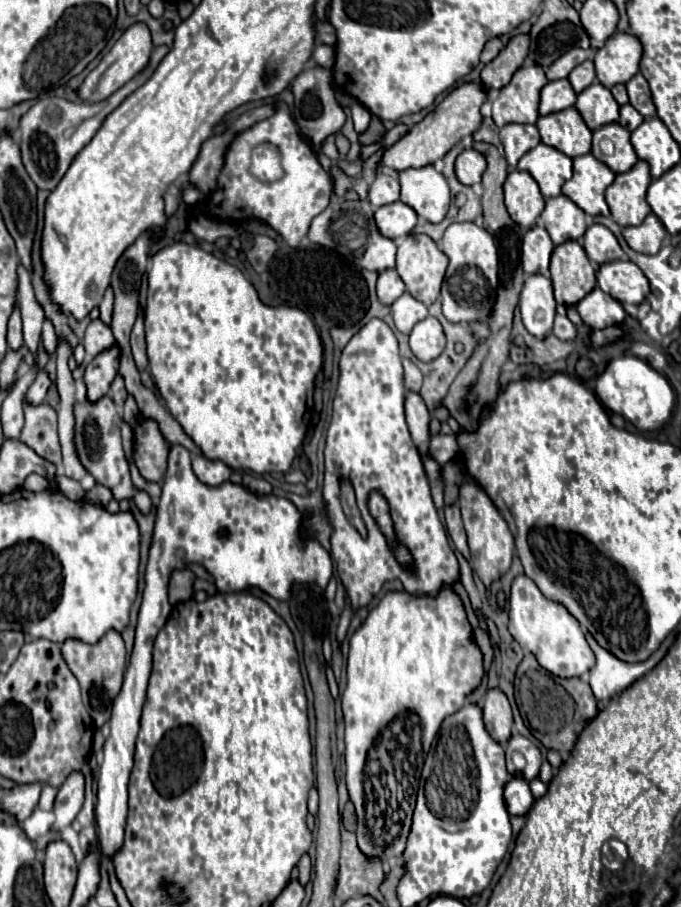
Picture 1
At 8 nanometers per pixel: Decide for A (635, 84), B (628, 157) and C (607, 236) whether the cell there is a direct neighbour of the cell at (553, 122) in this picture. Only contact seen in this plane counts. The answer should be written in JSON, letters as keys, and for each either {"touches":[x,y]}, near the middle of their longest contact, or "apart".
{"A":"apart","B":{"touches":[591,141]},"C":"apart"}

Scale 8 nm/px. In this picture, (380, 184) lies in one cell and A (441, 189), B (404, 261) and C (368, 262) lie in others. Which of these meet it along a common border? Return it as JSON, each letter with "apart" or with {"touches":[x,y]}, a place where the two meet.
{"A":{"touches":[399,184]},"B":"apart","C":{"touches":[371,203]}}

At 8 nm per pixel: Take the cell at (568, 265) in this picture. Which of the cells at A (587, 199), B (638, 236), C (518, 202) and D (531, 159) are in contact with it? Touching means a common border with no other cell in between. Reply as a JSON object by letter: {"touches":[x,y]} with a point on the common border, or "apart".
{"A":"apart","B":"apart","C":"apart","D":"apart"}

